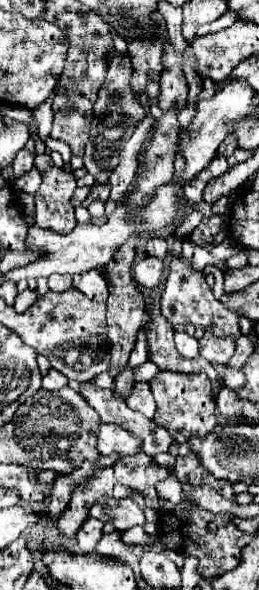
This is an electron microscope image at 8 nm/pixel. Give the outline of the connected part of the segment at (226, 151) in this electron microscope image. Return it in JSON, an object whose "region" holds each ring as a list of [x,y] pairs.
{"region":[[[231,134],[220,144],[217,154],[229,157],[237,148],[237,135]]]}

